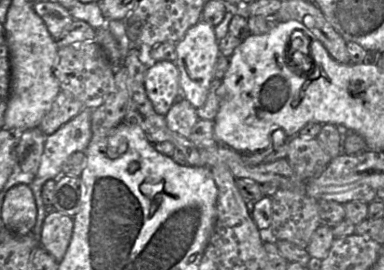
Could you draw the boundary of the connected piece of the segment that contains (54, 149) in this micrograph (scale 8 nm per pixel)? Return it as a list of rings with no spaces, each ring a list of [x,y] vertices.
[[[82,109],[82,111],[71,119],[69,122],[60,127],[56,132],[45,138],[44,150],[41,162],[34,180],[28,185],[32,190],[37,207],[37,218],[32,235],[40,242],[43,222],[47,216],[47,212],[42,200],[42,187],[50,179],[57,179],[62,175],[62,167],[66,160],[76,152],[85,152],[91,137],[91,112],[92,110]]]

